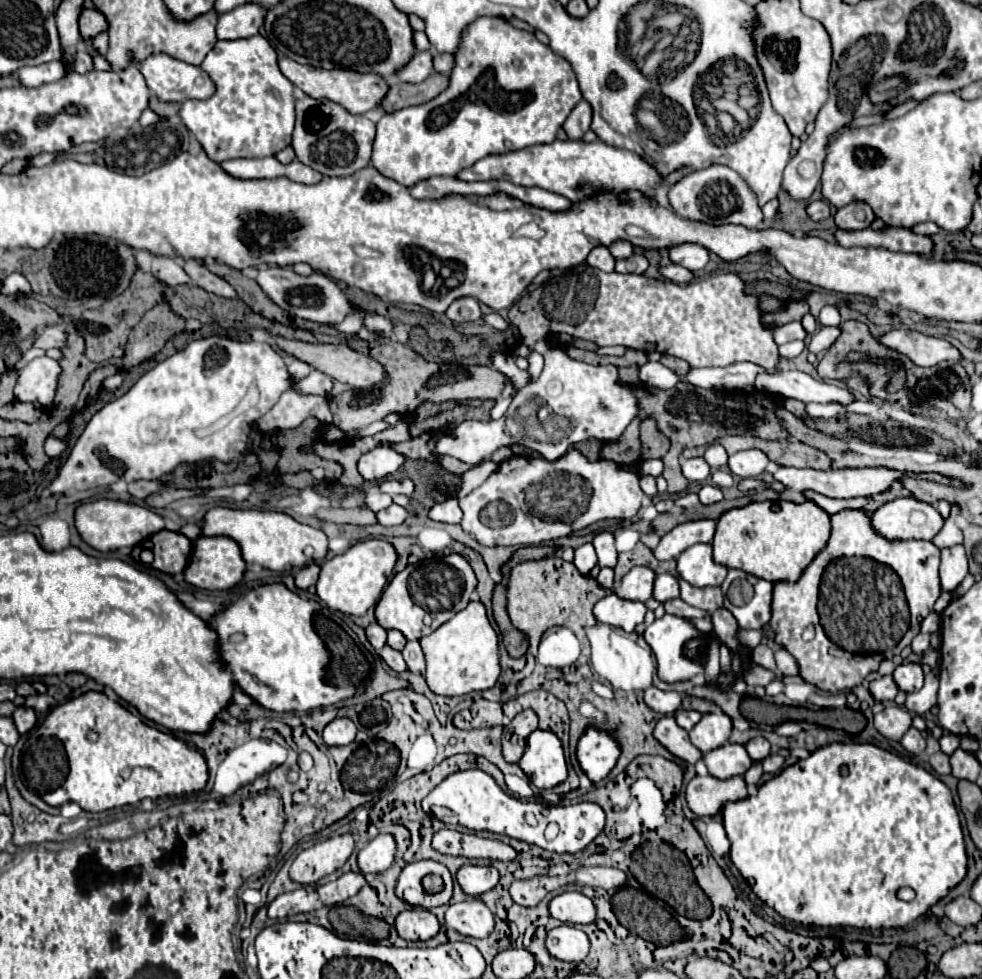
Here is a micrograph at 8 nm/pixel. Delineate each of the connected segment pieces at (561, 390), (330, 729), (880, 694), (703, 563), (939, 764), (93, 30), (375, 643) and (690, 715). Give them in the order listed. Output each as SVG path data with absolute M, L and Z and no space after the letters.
M549 348L543 358L545 368L541 376L513 396L503 418L489 422L461 422L455 426L455 458L465 464L477 464L487 460L501 446L523 444L539 452L545 460L557 460L569 446L581 440L617 440L637 416L639 408L635 396L629 386L619 384L617 366L591 366L569 358L563 348Z
M335 718L323 730L323 740L327 746L347 746L355 740L357 728L349 718Z
M883 676L881 680L871 682L869 692L873 694L875 700L879 700L879 702L887 702L887 700L895 700L899 688L897 688L897 684L895 684L895 680L893 680L891 676Z
M697 544L689 546L677 558L677 572L679 576L695 588L709 588L721 586L727 576L727 566L717 564L713 560L713 546L711 544Z
M943 752L931 754L929 756L929 764L937 774L951 774L951 764L949 764L949 756Z
M89 6L79 16L79 30L81 30L81 36L85 40L89 40L89 38L95 38L99 32L107 32L109 22L107 22L105 14L101 14L97 8Z
M377 622L369 624L369 626L365 628L365 634L367 634L367 640L371 642L371 646L373 646L375 650L381 650L381 648L387 644L387 630L383 630Z
M683 710L683 712L679 712L675 718L677 718L677 724L679 724L681 728L691 730L691 728L701 720L701 714L695 712L695 710Z

